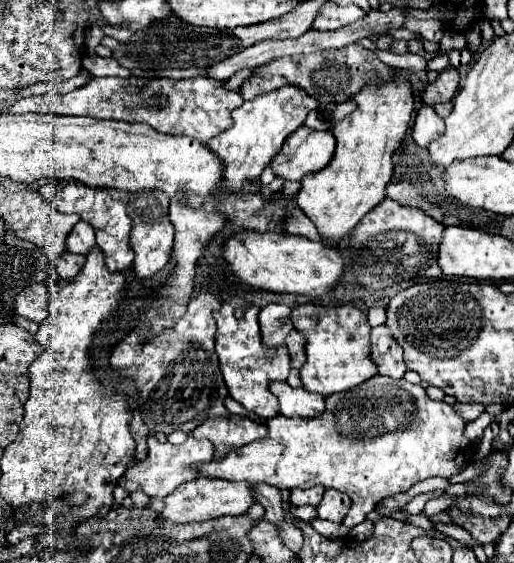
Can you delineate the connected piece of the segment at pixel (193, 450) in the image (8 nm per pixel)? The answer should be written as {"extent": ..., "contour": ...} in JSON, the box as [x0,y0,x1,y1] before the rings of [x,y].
{"extent":[118,437,214,499],"contour":[[[148,437],[148,457],[128,467],[126,473],[118,479],[118,485],[124,487],[128,493],[144,491],[148,497],[164,499],[180,483],[194,481],[198,477],[198,471],[192,469],[192,465],[208,463],[212,459],[214,459],[214,447],[208,441],[198,441],[194,437],[188,437],[182,445],[172,445],[172,443],[158,443],[156,437]]]}

